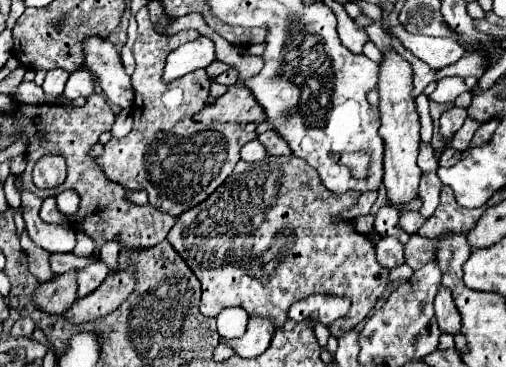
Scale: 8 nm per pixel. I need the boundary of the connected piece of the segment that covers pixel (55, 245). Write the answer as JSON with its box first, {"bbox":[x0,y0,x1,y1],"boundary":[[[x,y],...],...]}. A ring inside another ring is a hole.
{"bbox":[22,192,76,253],"boundary":[[[22,192],[22,208],[24,208],[25,230],[37,246],[49,253],[70,253],[76,244],[75,232],[70,226],[54,226],[46,224],[40,216],[42,198],[34,194]]]}

